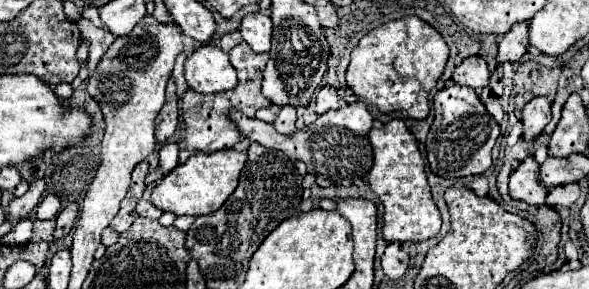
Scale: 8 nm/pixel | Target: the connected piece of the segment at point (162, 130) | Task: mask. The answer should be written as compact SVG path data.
M170 80L166 88L166 104L162 106L158 118L156 118L156 140L164 144L178 126L178 98L176 98L176 86Z

